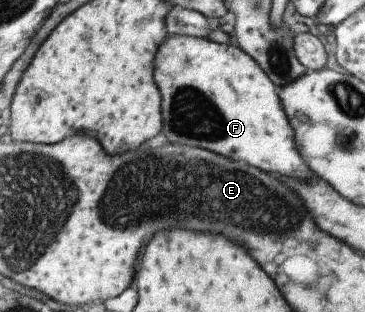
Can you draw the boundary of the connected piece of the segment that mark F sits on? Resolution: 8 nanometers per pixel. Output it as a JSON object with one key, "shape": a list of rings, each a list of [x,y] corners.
{"shape":[[[183,34],[167,35],[154,52],[152,60],[153,82],[160,94],[162,114],[160,132],[172,145],[195,146],[215,152],[219,156],[247,162],[267,174],[285,176],[311,176],[305,162],[293,146],[293,130],[283,118],[276,88],[257,63],[239,47],[218,44],[207,38]]]}

